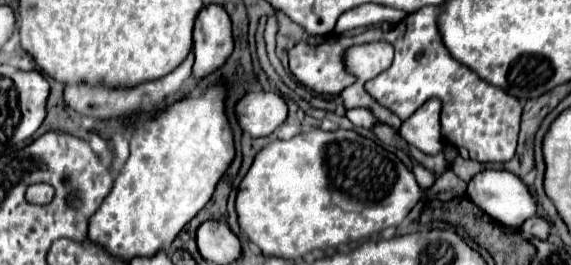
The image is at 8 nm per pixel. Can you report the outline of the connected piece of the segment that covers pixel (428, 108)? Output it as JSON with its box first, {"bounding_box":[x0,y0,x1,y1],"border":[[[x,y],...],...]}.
{"bounding_box":[400,99,442,155],"border":[[[428,99],[410,119],[406,119],[400,127],[400,137],[418,147],[426,155],[436,155],[442,151],[440,137],[440,101]]]}

